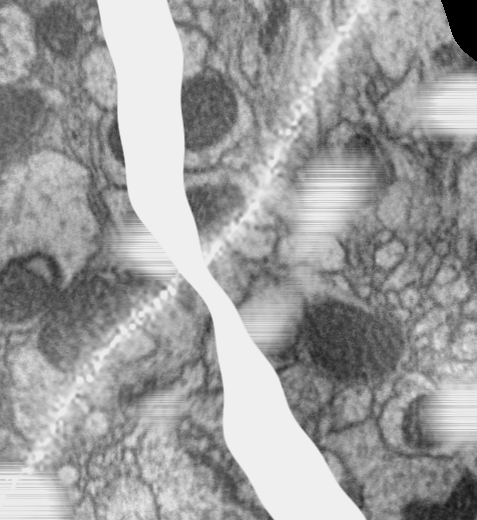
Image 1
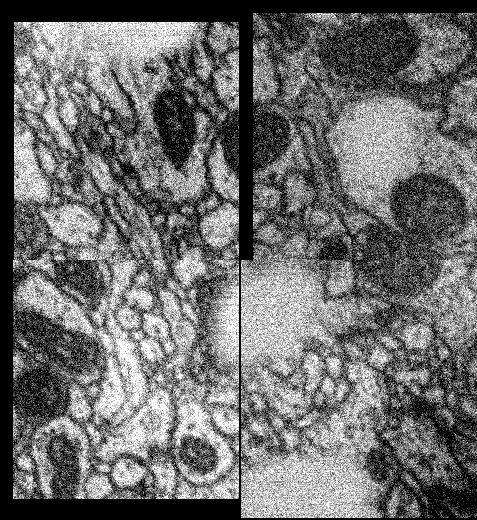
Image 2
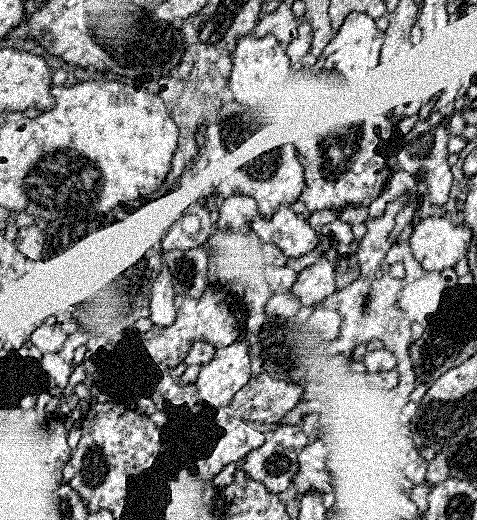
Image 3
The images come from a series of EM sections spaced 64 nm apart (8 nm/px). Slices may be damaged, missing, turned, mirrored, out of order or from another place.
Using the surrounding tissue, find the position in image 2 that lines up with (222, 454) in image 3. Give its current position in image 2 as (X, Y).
(245, 458)

